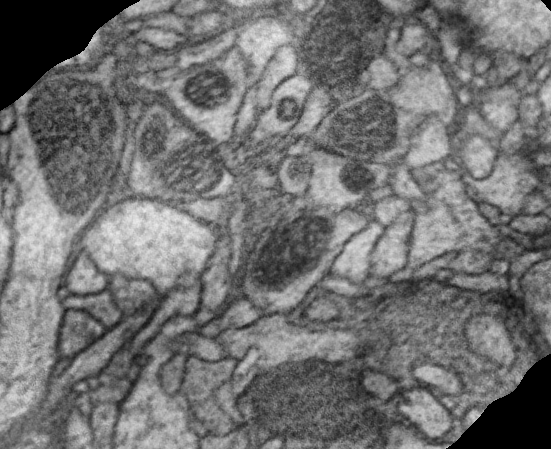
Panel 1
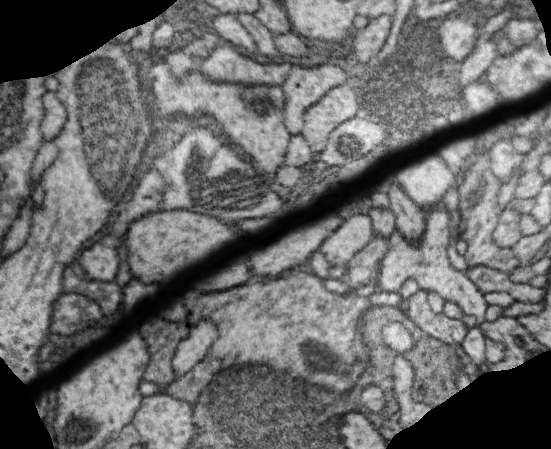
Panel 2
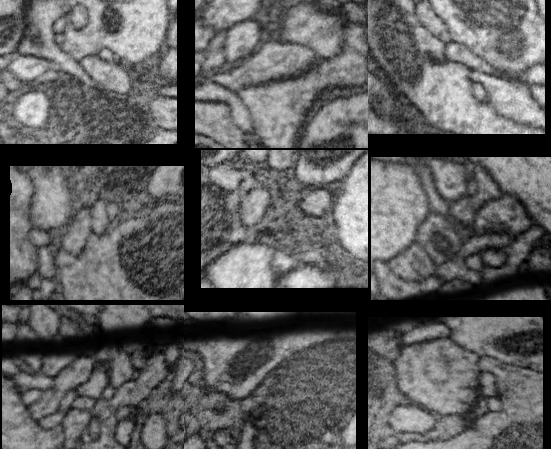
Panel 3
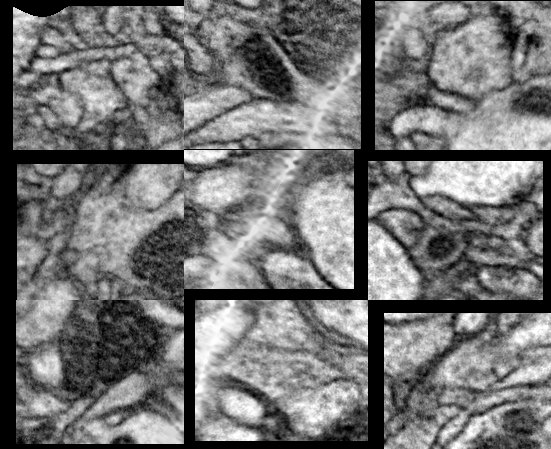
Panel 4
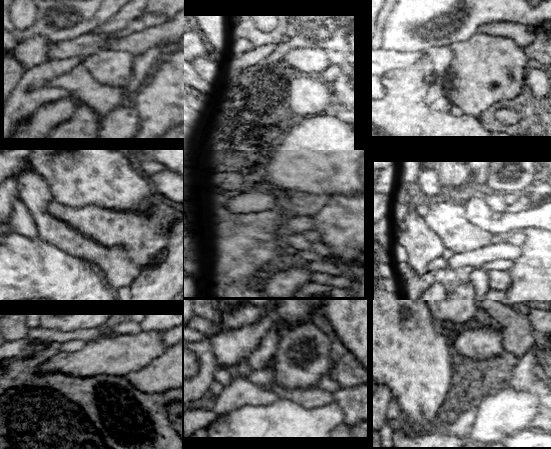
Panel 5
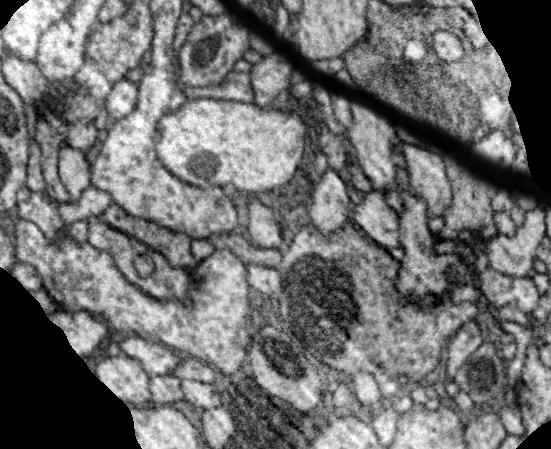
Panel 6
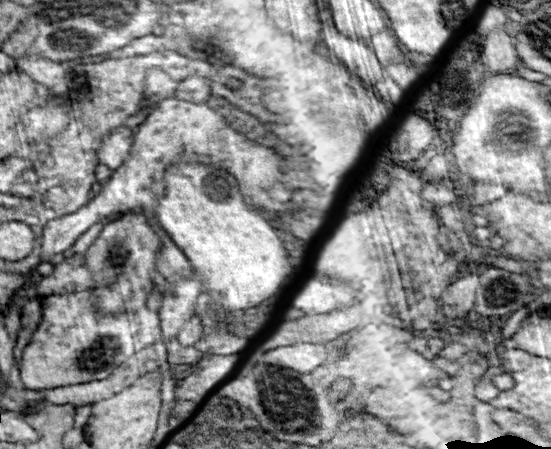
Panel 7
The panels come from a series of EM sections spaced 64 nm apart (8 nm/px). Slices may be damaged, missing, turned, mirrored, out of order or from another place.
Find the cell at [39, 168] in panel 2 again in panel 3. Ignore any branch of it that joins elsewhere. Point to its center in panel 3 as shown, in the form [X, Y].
[457, 52]

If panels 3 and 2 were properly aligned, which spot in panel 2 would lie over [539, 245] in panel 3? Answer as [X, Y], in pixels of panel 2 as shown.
[52, 348]

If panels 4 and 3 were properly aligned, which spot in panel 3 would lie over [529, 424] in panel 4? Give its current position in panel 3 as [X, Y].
[514, 38]

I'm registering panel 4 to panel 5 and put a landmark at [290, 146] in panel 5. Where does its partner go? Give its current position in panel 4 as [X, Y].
[58, 321]

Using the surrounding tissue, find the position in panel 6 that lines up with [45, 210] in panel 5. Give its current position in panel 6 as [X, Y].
[96, 232]

